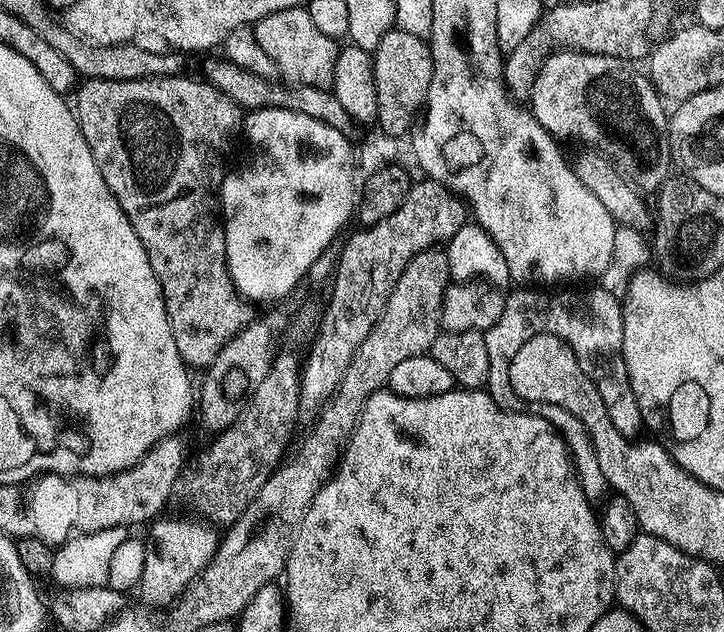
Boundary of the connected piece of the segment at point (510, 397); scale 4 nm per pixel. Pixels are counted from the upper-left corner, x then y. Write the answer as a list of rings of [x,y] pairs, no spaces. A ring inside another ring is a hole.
[[[596,286],[596,288],[590,289],[589,292],[516,291],[520,292],[509,291],[504,296],[504,309],[500,317],[484,333],[486,355],[490,358],[490,374],[488,375],[486,391],[492,397],[492,401],[499,408],[512,410],[517,407],[516,395],[508,381],[508,360],[506,357],[513,352],[517,352],[522,346],[522,342],[526,342],[531,336],[535,336],[537,332],[548,332],[552,336],[558,337],[563,344],[568,344],[572,347],[572,353],[574,358],[578,358],[578,366],[582,370],[582,374],[589,376],[596,384],[598,394],[602,394],[602,402],[606,406],[606,414],[610,418],[614,430],[618,430],[618,434],[629,438],[639,437],[636,435],[642,432],[644,419],[642,418],[642,410],[638,410],[638,398],[634,394],[634,386],[630,386],[630,376],[624,361],[624,351],[622,350],[624,312],[617,293],[607,292],[602,286]]]

